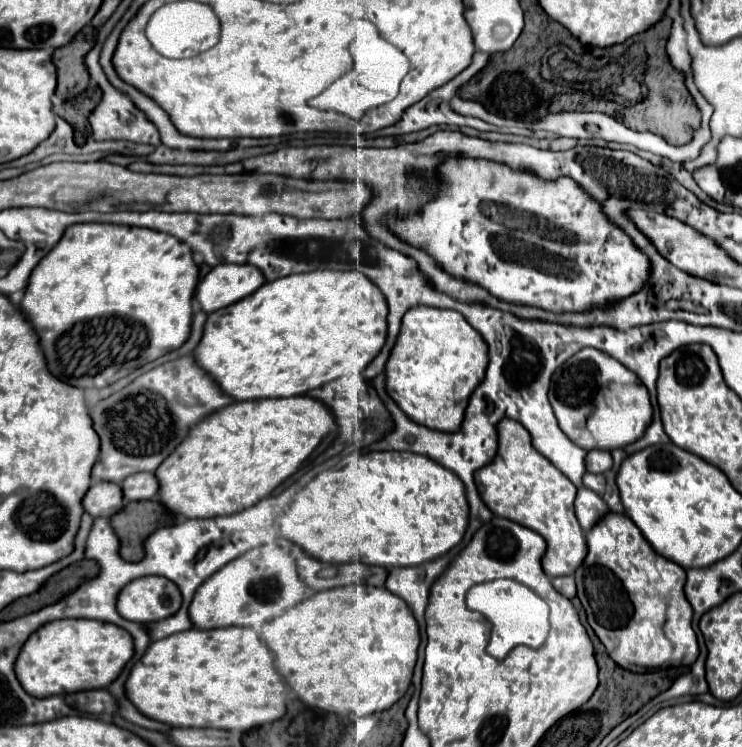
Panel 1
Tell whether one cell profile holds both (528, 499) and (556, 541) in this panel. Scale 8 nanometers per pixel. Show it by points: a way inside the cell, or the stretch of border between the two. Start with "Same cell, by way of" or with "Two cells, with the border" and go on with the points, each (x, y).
Same cell, by way of (548, 512)

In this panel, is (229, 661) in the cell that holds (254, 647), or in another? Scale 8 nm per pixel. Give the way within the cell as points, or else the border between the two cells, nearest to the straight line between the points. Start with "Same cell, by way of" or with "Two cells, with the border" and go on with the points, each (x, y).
Same cell, by way of (243, 656)

